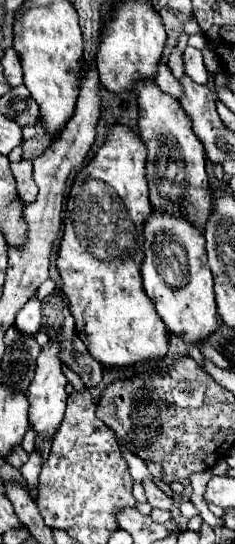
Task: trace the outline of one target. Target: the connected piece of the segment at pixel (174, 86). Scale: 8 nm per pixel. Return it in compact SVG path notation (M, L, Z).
M164 58L158 64L158 72L154 76L154 82L160 86L162 92L166 92L166 94L170 94L174 98L180 98L180 82L172 76L172 72L170 72L170 68L168 68Z

